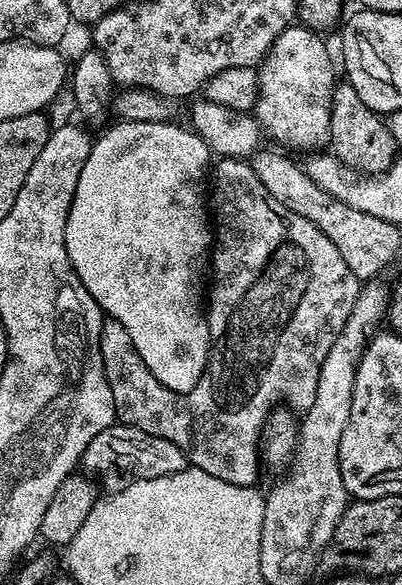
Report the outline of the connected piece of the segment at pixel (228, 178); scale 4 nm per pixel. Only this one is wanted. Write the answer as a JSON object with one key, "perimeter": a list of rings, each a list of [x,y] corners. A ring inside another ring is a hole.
{"perimeter":[[[225,157],[216,160],[213,165],[213,177],[215,173],[215,190],[210,190],[209,201],[213,206],[213,256],[209,261],[209,269],[213,276],[209,281],[209,296],[205,301],[207,322],[209,323],[209,335],[211,336],[211,354],[207,356],[207,366],[193,391],[171,394],[163,384],[145,367],[141,355],[137,355],[137,347],[133,347],[133,339],[129,339],[129,331],[121,327],[119,321],[104,320],[101,331],[101,359],[105,379],[113,391],[113,403],[115,404],[116,418],[124,425],[132,425],[149,435],[157,435],[161,439],[169,439],[169,443],[177,443],[181,451],[187,456],[188,462],[194,468],[205,471],[205,475],[213,475],[213,479],[225,479],[225,483],[234,485],[256,484],[261,470],[261,442],[263,431],[267,428],[267,419],[271,416],[271,410],[280,403],[286,403],[292,410],[306,411],[313,407],[313,399],[317,399],[317,379],[321,375],[321,363],[325,363],[325,357],[329,355],[329,349],[333,343],[337,343],[337,335],[345,327],[349,319],[349,311],[353,311],[353,303],[357,303],[357,295],[361,288],[359,278],[345,267],[345,259],[341,259],[341,251],[325,239],[325,235],[309,219],[289,211],[289,207],[281,207],[269,191],[265,191],[265,183],[257,177],[257,171],[246,160],[234,157]]]}

